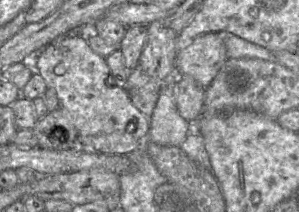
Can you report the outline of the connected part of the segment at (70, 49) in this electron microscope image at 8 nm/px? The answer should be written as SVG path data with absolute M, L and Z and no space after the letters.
M87 35L63 36L48 44L27 61L33 73L39 73L47 88L55 90L60 108L70 116L78 136L98 136L127 131L144 143L149 132L149 118L131 102L127 91L114 83L104 57L96 54L87 42Z

